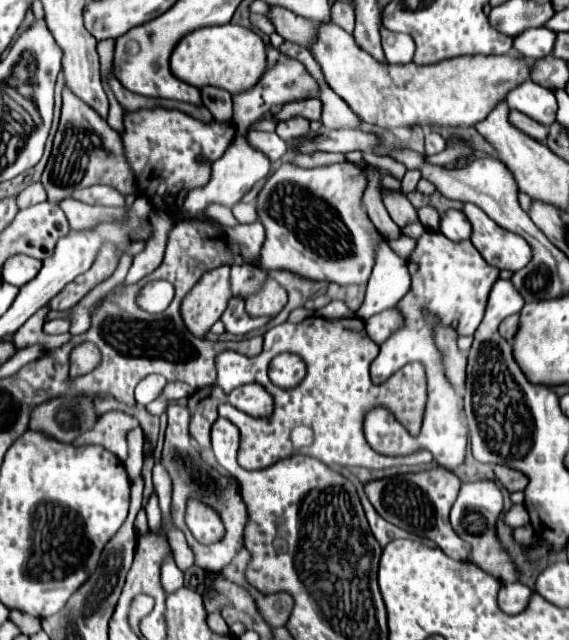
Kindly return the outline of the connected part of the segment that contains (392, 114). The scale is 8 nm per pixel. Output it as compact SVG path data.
M315 23L315 27L317 39L309 51L321 65L327 85L365 123L385 129L411 127L425 121L435 121L443 127L475 125L507 97L509 89L527 81L533 67L531 61L511 55L463 55L435 65L381 65L339 25Z

